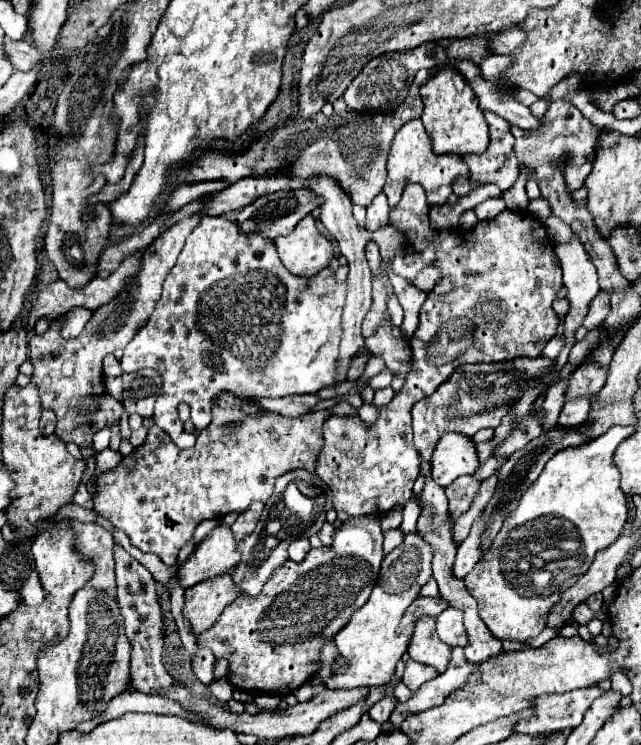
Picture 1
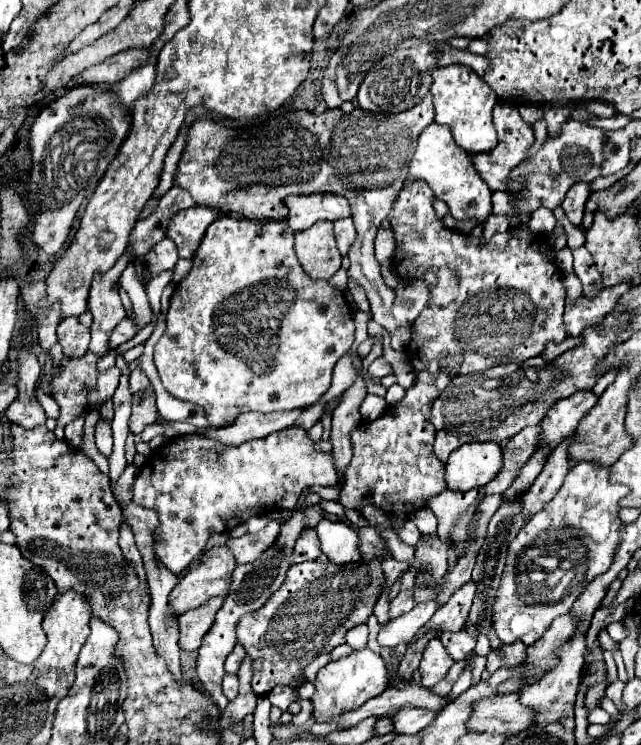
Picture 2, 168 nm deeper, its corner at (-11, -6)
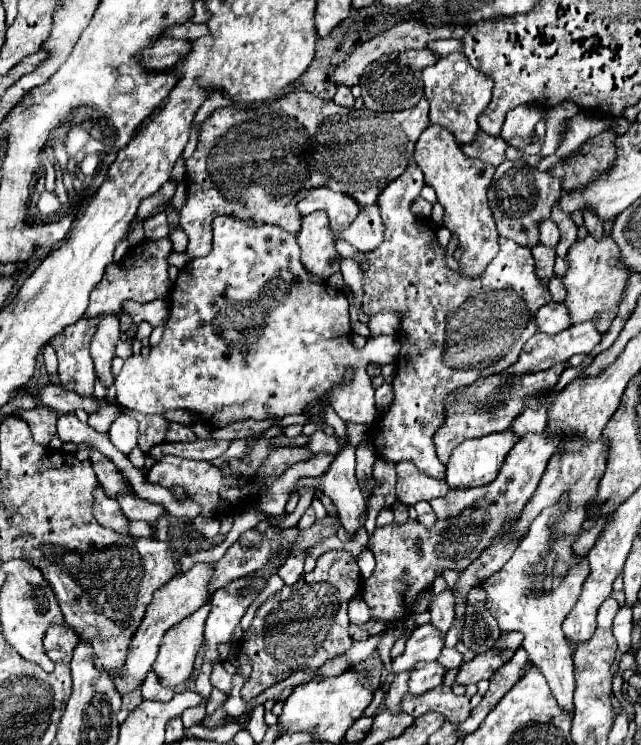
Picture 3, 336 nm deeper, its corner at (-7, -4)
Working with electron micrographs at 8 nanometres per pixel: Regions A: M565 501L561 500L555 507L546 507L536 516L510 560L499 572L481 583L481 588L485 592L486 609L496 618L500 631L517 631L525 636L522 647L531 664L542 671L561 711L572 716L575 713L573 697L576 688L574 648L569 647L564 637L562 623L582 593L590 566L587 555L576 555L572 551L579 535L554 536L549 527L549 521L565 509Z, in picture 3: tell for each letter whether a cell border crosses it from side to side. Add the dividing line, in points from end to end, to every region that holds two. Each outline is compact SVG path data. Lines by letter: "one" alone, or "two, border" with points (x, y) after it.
A: one

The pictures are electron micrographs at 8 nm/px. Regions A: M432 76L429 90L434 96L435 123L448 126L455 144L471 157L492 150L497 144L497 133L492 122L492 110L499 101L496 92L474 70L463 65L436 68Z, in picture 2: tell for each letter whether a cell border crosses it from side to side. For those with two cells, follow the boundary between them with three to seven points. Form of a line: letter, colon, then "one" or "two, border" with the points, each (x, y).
A: one

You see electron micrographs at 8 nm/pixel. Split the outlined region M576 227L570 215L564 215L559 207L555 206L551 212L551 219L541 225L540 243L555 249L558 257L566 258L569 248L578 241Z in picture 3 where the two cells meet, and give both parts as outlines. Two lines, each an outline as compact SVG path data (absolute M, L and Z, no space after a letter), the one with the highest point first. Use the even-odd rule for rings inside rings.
M553 207L551 220L559 228L559 241L555 246L555 252L558 257L566 258L569 248L576 243L577 226L574 225L570 215L564 215L559 207Z
M546 220L545 223L542 223L540 229L540 243L547 248L555 249L555 246L558 245L559 241L559 228L556 227L553 220Z

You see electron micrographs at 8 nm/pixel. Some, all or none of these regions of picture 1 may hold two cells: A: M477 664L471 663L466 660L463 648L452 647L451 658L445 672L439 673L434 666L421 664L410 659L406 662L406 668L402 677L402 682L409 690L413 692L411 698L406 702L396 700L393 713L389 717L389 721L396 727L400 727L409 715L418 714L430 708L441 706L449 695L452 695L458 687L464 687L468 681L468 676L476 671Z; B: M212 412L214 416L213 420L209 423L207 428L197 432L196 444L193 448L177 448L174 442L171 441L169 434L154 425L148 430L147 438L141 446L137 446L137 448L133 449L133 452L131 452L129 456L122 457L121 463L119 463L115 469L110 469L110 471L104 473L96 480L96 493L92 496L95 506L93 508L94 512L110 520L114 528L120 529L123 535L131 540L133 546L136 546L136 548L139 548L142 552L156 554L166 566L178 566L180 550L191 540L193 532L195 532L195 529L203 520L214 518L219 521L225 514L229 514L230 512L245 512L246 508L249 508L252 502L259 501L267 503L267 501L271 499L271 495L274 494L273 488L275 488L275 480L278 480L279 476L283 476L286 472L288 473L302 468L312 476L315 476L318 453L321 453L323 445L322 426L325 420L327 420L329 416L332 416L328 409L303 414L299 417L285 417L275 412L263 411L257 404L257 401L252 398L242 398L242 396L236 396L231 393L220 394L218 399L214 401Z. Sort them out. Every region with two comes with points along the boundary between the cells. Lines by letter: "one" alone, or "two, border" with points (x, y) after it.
A: two, border (440, 673), (425, 681), (413, 693)
B: one

